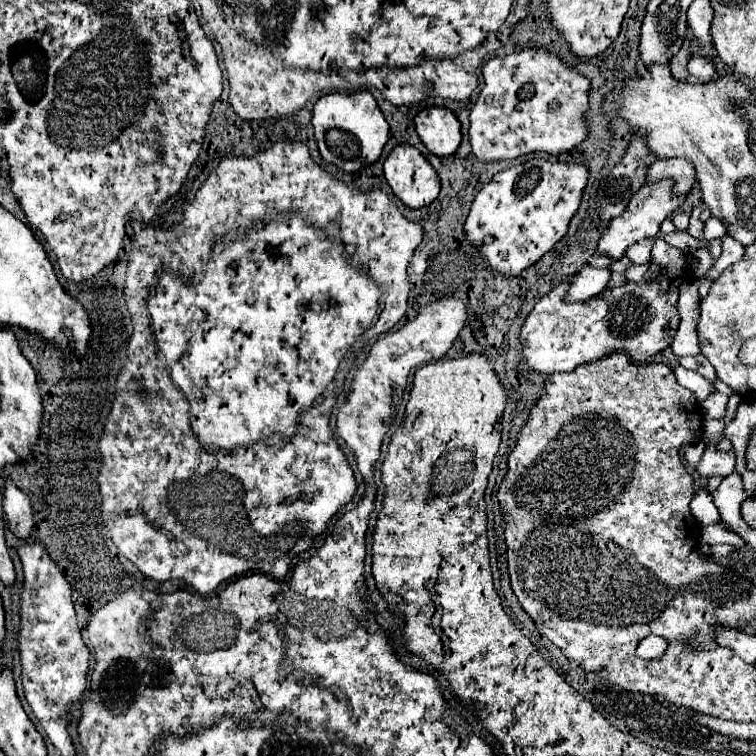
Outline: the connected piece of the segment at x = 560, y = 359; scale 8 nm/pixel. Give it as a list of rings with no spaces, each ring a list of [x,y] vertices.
[[[665,241],[653,245],[649,263],[659,267],[657,279],[645,283],[625,281],[621,287],[605,289],[587,301],[567,303],[565,295],[571,287],[571,277],[567,277],[541,297],[521,329],[527,365],[551,375],[555,371],[573,371],[583,363],[599,361],[613,351],[625,351],[633,363],[643,363],[669,347],[679,329],[679,287],[693,279],[693,269],[689,267],[689,255]]]

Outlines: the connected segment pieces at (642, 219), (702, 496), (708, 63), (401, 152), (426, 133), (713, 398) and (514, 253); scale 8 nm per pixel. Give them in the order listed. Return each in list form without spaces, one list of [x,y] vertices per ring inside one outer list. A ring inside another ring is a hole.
[[[663,179],[657,183],[647,183],[643,185],[631,199],[631,203],[627,205],[625,213],[617,219],[613,219],[609,223],[609,227],[603,231],[601,239],[599,239],[599,253],[605,253],[613,259],[621,259],[627,251],[627,247],[631,247],[633,243],[645,239],[645,237],[655,237],[661,223],[665,219],[669,219],[683,203],[685,203],[687,195],[675,195],[673,193],[673,179]]]
[[[699,489],[691,499],[691,513],[697,517],[701,525],[711,525],[719,521],[719,511],[713,505],[713,497],[707,489]]]
[[[693,55],[689,65],[687,65],[689,73],[699,81],[699,83],[705,83],[705,81],[711,81],[717,77],[715,73],[715,65],[709,57],[703,57],[703,55]]]
[[[409,143],[397,145],[383,163],[393,193],[409,207],[419,209],[437,199],[441,183],[431,163]]]
[[[427,107],[415,117],[421,141],[435,155],[451,155],[461,143],[461,123],[453,111],[445,107]]]
[[[713,391],[713,393],[703,401],[705,417],[709,417],[709,419],[723,419],[727,401],[729,401],[727,395],[723,395],[723,393],[719,393],[719,391]]]
[[[531,157],[525,163],[513,165],[505,171],[499,171],[475,197],[471,205],[471,213],[465,223],[467,239],[477,243],[485,241],[479,251],[483,253],[483,259],[489,263],[493,273],[505,273],[505,275],[517,275],[523,269],[531,267],[535,261],[539,261],[569,229],[569,221],[577,213],[583,197],[583,189],[587,185],[589,169],[581,163],[561,163],[561,161],[547,161],[543,157]]]

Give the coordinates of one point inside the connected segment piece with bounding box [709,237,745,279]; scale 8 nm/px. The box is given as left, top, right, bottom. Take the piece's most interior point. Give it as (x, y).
(732, 250)

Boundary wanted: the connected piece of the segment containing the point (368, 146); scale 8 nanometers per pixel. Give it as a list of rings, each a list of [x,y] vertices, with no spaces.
[[[357,91],[351,95],[323,95],[313,107],[311,123],[315,127],[315,141],[323,161],[333,163],[347,173],[355,173],[367,165],[373,165],[389,139],[389,123],[369,91]]]

